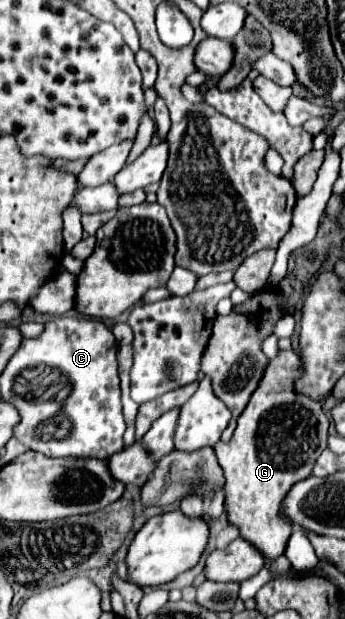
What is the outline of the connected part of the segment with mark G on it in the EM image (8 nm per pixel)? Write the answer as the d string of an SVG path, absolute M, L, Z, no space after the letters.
M293 349L279 351L279 355L267 363L255 393L239 415L231 441L213 447L225 475L229 521L239 527L241 537L259 547L269 561L283 555L291 535L291 523L279 519L283 495L287 495L297 481L311 475L315 459L327 449L329 419L319 403L311 403L293 391L295 375L299 375L299 355Z

